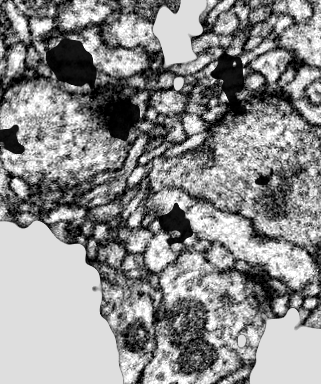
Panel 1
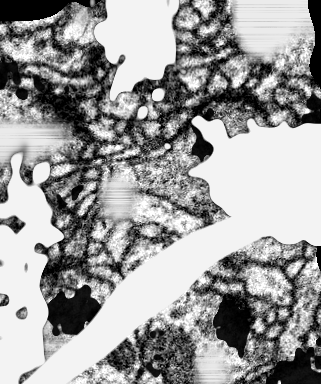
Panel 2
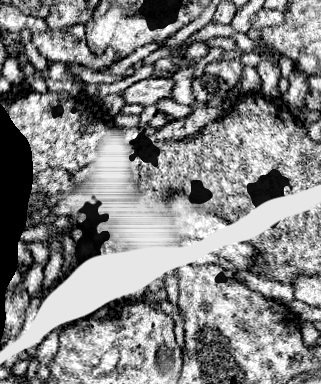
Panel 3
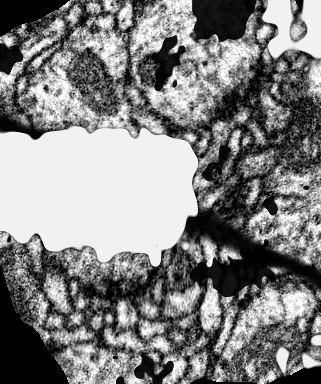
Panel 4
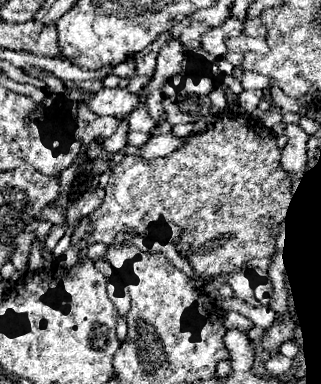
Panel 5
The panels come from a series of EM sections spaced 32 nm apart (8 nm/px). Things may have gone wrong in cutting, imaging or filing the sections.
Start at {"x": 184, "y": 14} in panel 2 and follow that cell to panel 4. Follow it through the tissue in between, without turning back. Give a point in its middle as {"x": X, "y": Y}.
{"x": 198, "y": 361}

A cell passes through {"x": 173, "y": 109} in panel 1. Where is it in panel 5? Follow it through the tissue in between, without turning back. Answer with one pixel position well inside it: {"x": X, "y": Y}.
{"x": 108, "y": 102}

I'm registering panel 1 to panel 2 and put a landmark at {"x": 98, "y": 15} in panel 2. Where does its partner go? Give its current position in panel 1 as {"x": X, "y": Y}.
{"x": 145, "y": 20}

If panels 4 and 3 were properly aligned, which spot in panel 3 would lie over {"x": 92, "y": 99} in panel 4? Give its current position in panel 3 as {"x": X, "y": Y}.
{"x": 221, "y": 345}

